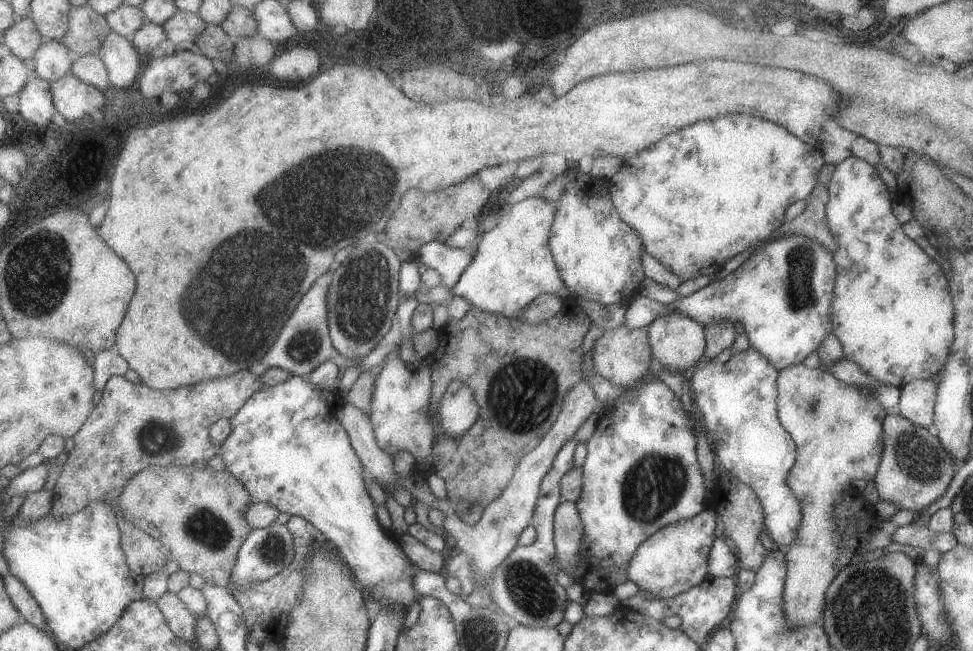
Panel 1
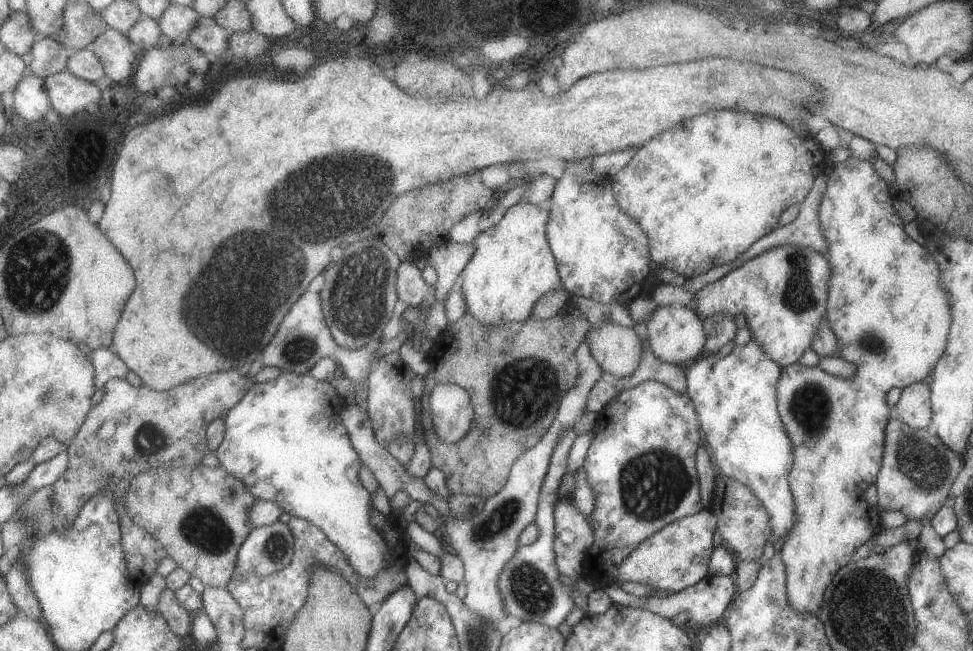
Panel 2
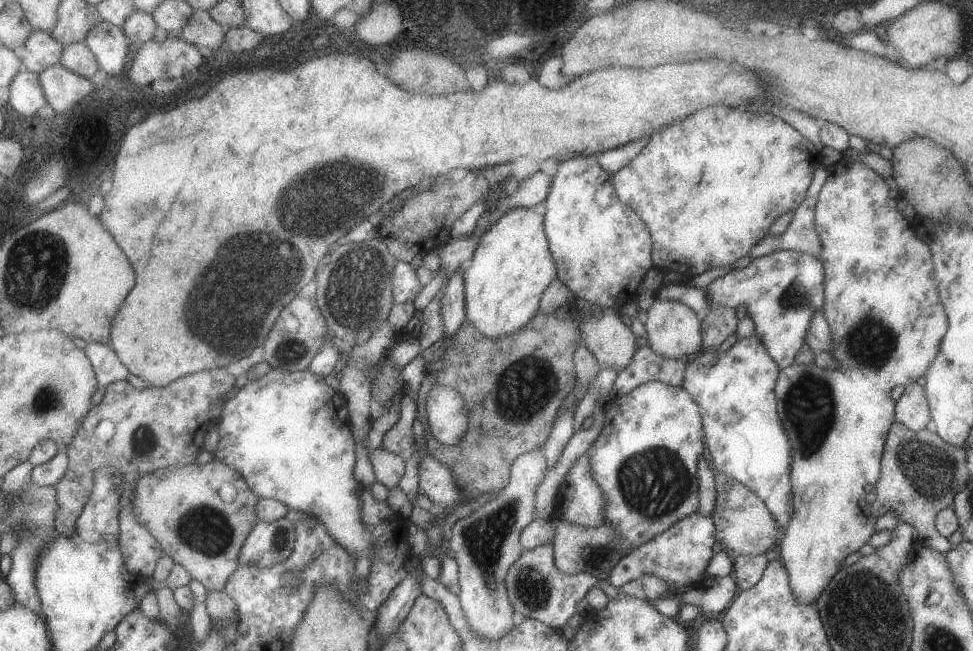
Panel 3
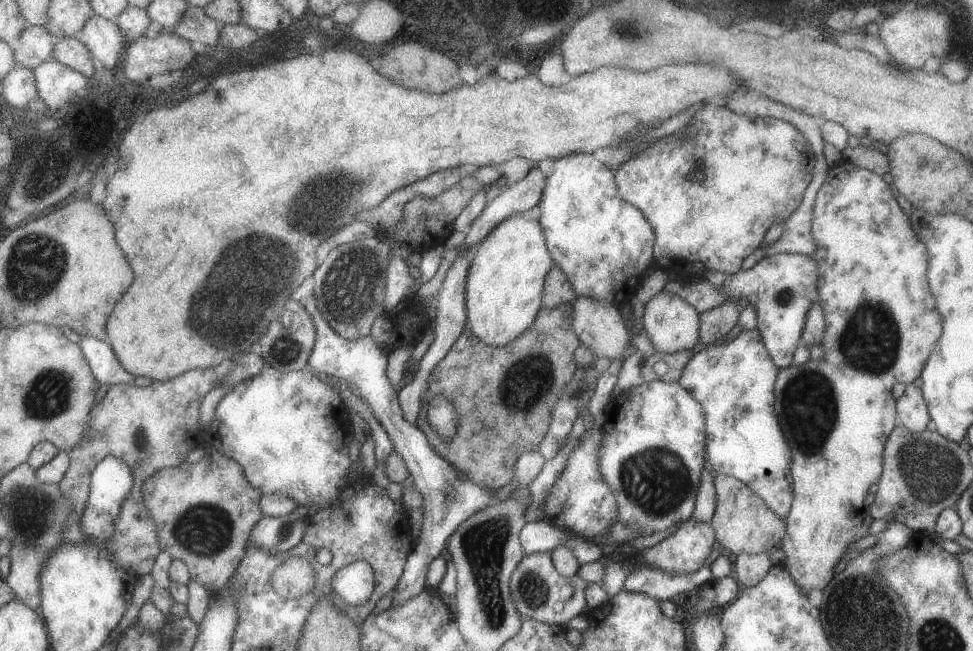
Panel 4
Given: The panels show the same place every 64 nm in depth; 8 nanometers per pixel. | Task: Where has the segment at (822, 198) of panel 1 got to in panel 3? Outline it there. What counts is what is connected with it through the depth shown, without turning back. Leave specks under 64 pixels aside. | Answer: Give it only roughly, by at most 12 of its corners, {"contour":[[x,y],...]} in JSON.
{"contour":[[823,164],[815,170],[805,200],[779,236],[765,236],[749,258],[795,250],[819,256],[815,204],[829,176]]}

